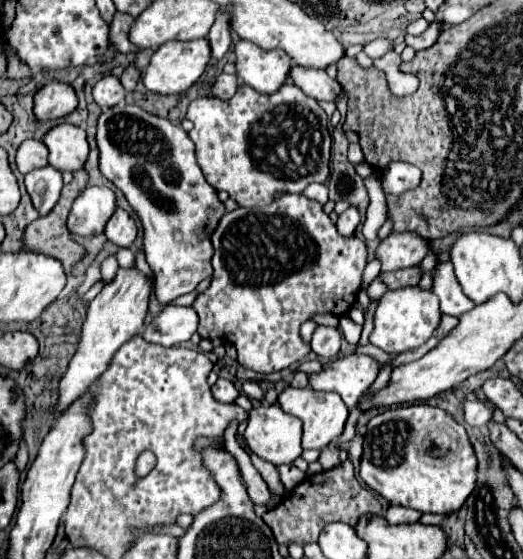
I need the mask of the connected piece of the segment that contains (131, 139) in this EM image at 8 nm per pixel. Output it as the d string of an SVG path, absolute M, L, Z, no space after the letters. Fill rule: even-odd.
M125 101L103 107L97 119L97 147L99 147L99 171L123 191L129 205L137 213L143 225L143 251L145 259L155 275L155 295L161 305L167 305L179 295L191 293L197 283L211 277L211 233L217 227L217 221L225 213L225 205L219 201L217 191L207 185L197 159L195 145L183 127L169 123L167 119L149 115L137 105Z

